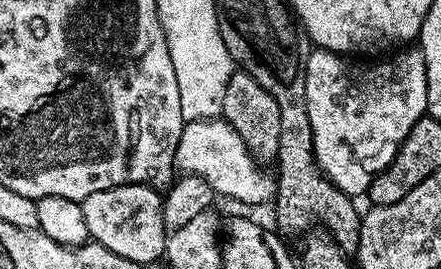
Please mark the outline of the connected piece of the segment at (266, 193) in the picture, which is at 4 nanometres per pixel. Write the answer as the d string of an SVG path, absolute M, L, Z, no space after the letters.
M195 119L186 122L181 131L177 152L173 158L176 170L186 175L198 175L218 196L226 195L237 203L250 203L257 207L274 198L277 185L272 174L253 158L243 145L243 139L224 119Z

